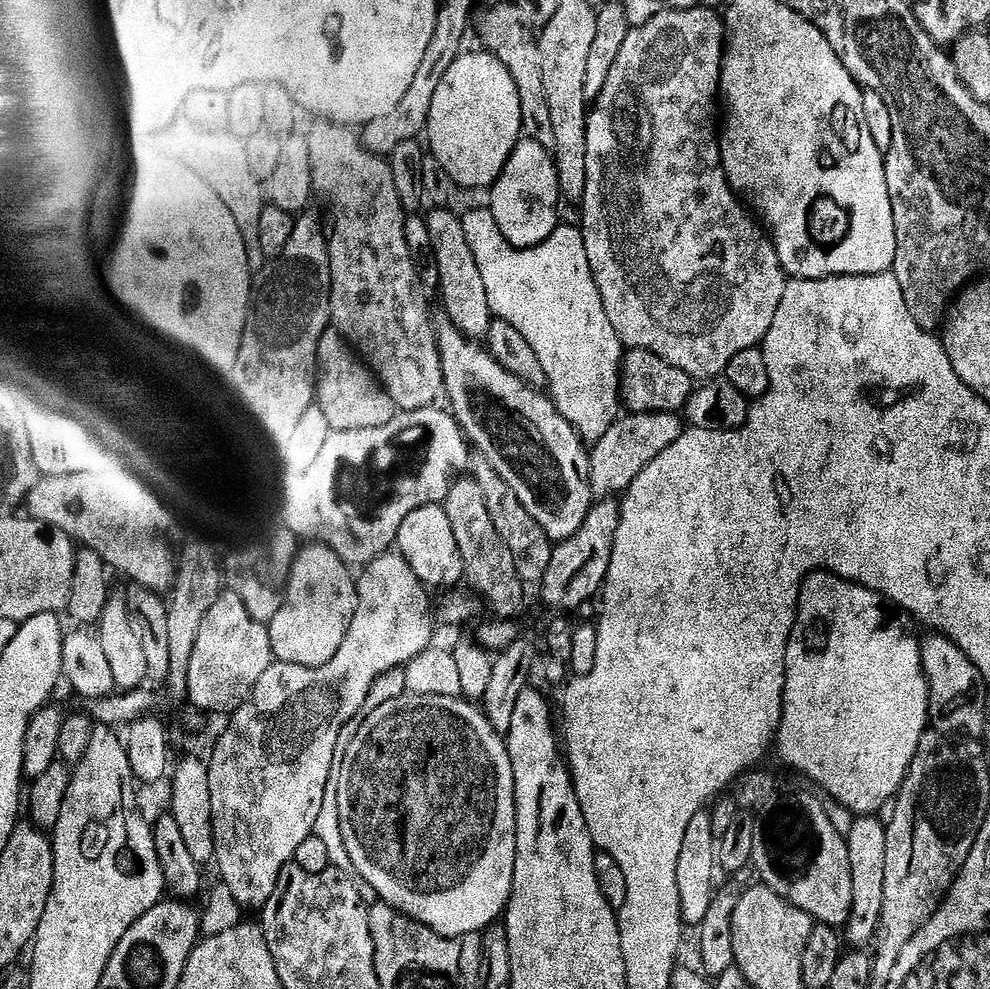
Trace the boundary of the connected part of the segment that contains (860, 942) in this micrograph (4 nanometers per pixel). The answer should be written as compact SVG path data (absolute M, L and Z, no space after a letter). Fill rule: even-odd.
M864 814L846 828L848 854L850 856L850 886L852 905L848 920L842 925L842 936L852 946L868 946L877 939L882 916L882 898L886 886L886 824L883 819Z

